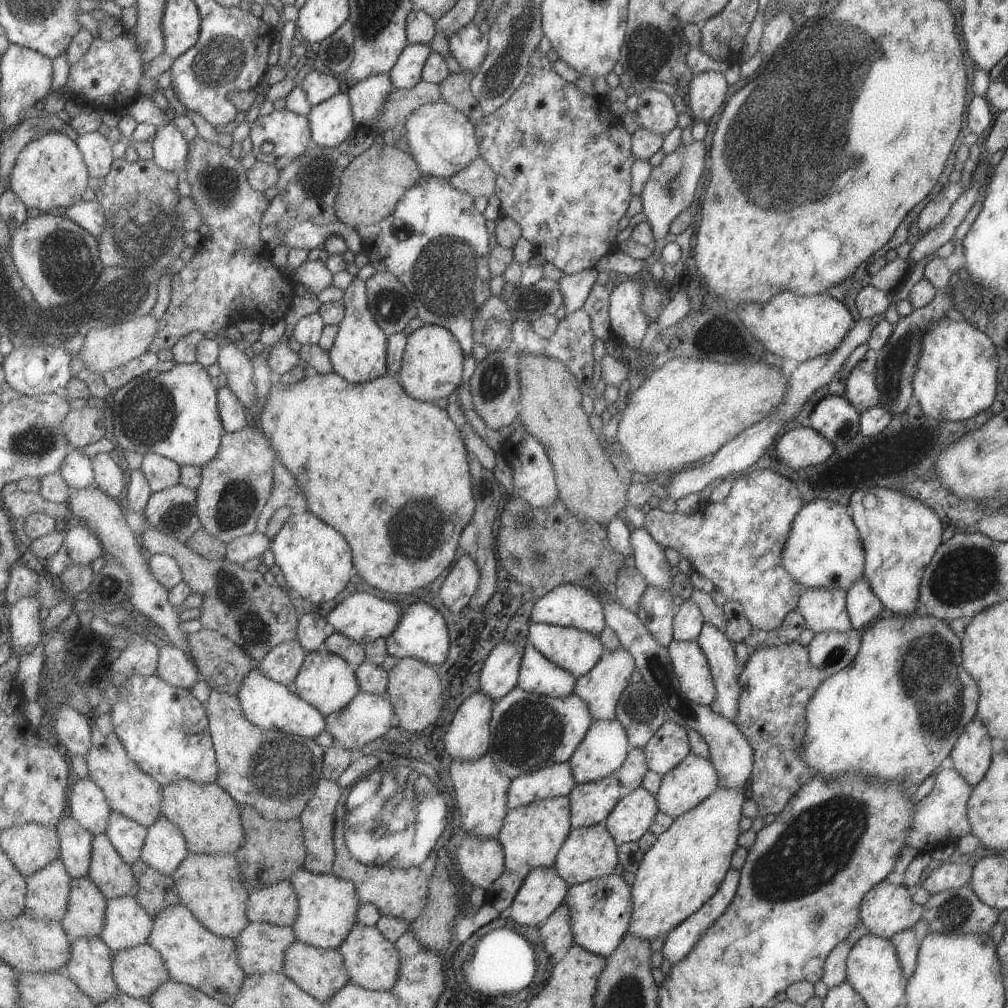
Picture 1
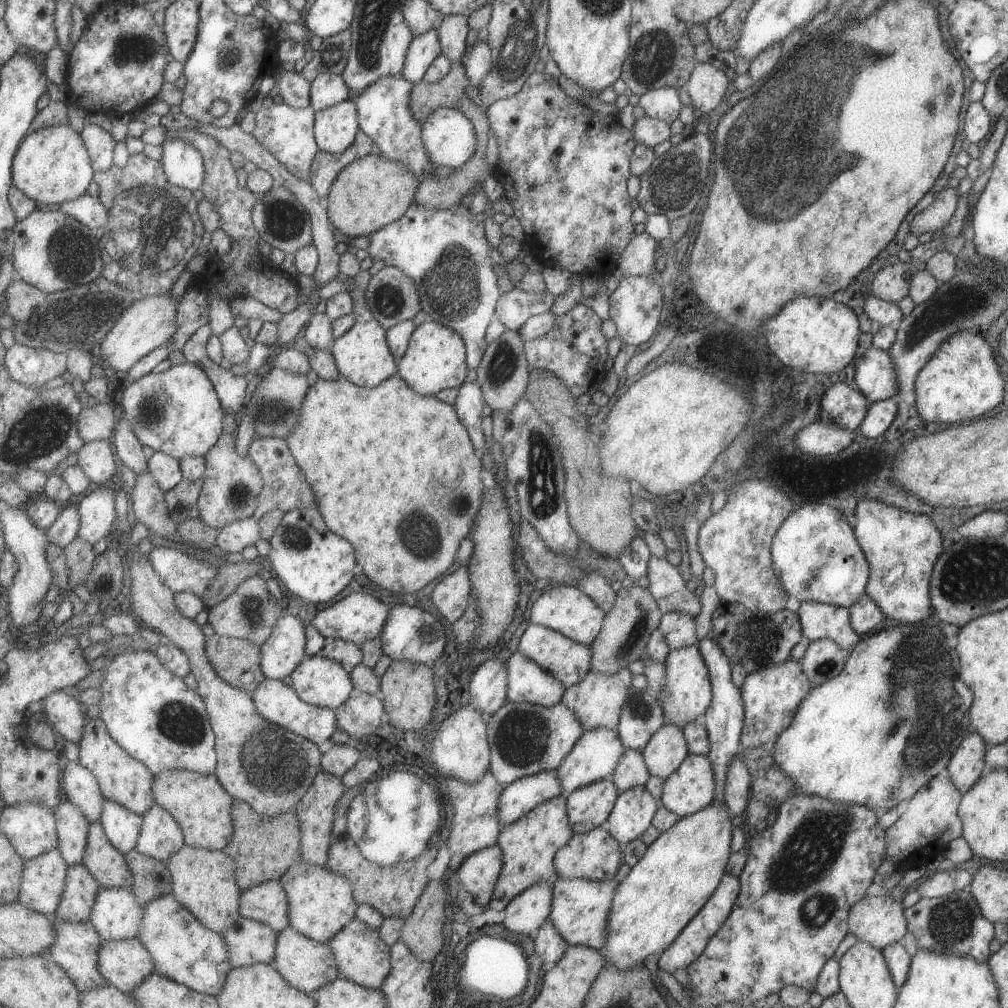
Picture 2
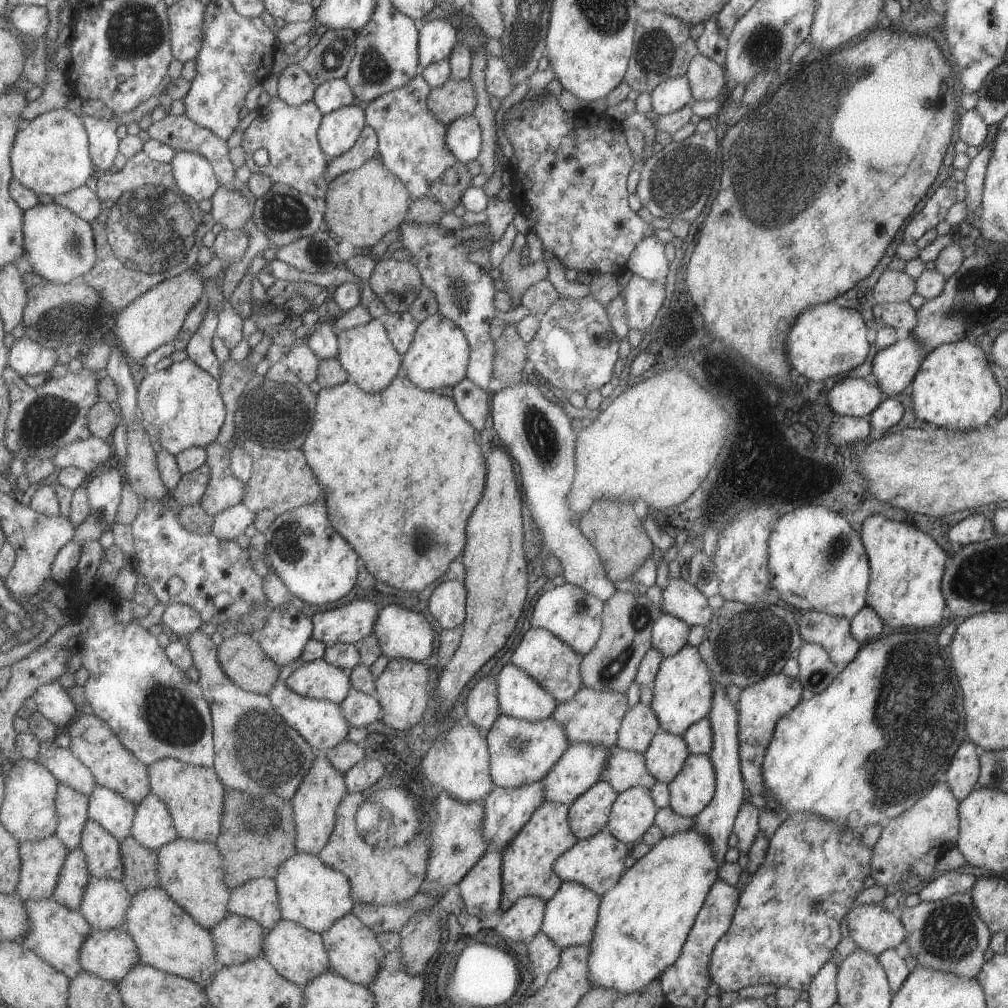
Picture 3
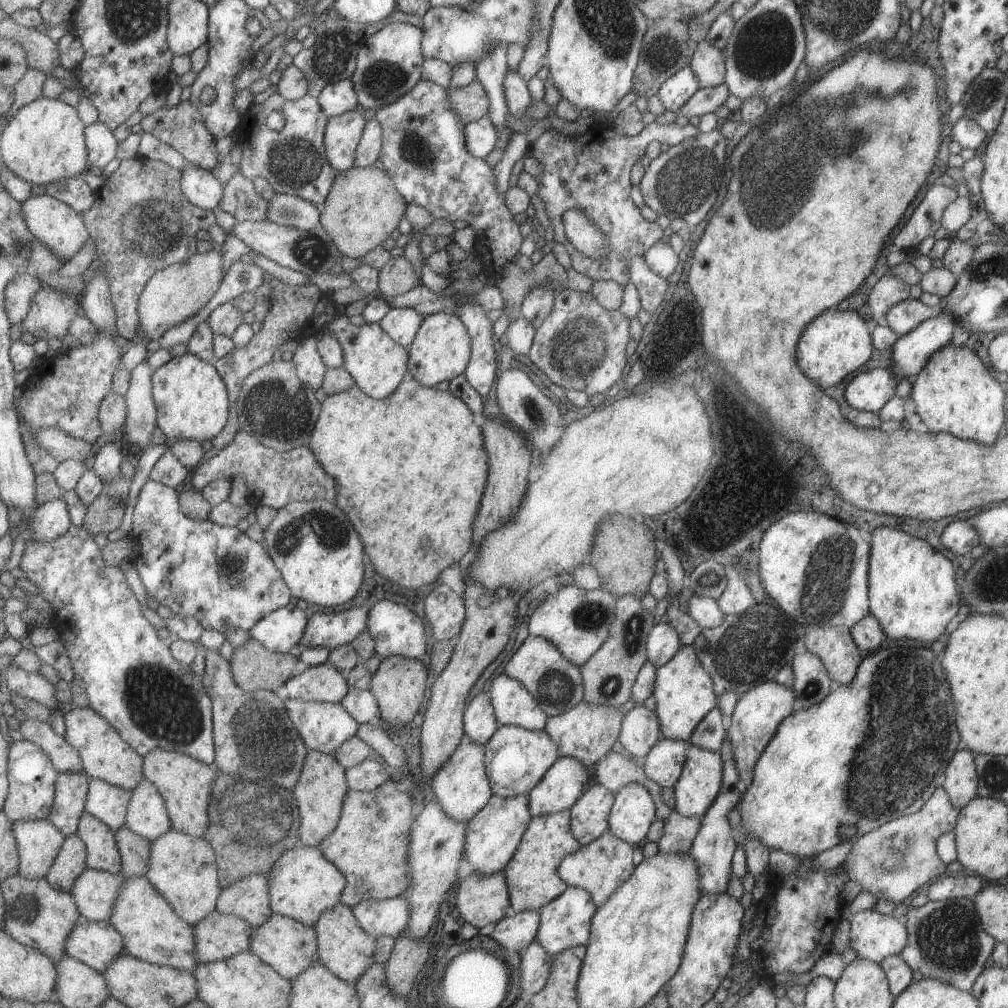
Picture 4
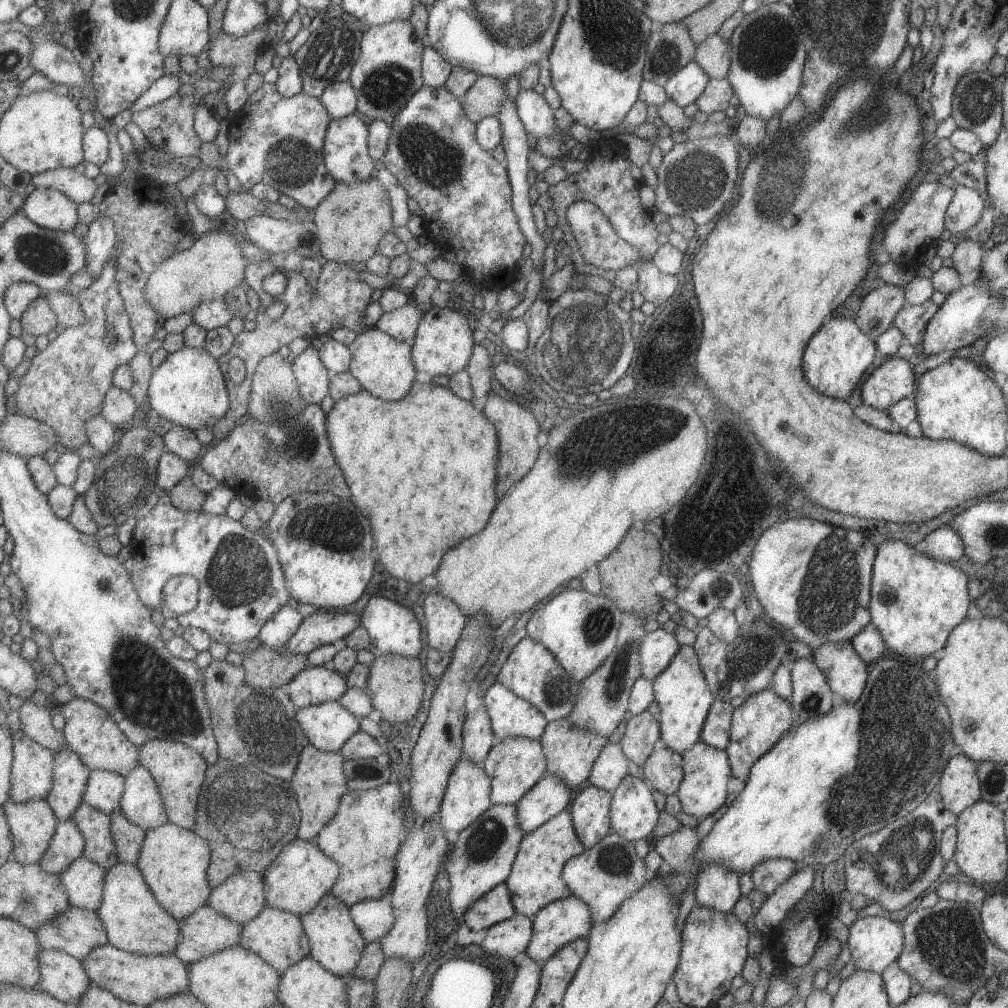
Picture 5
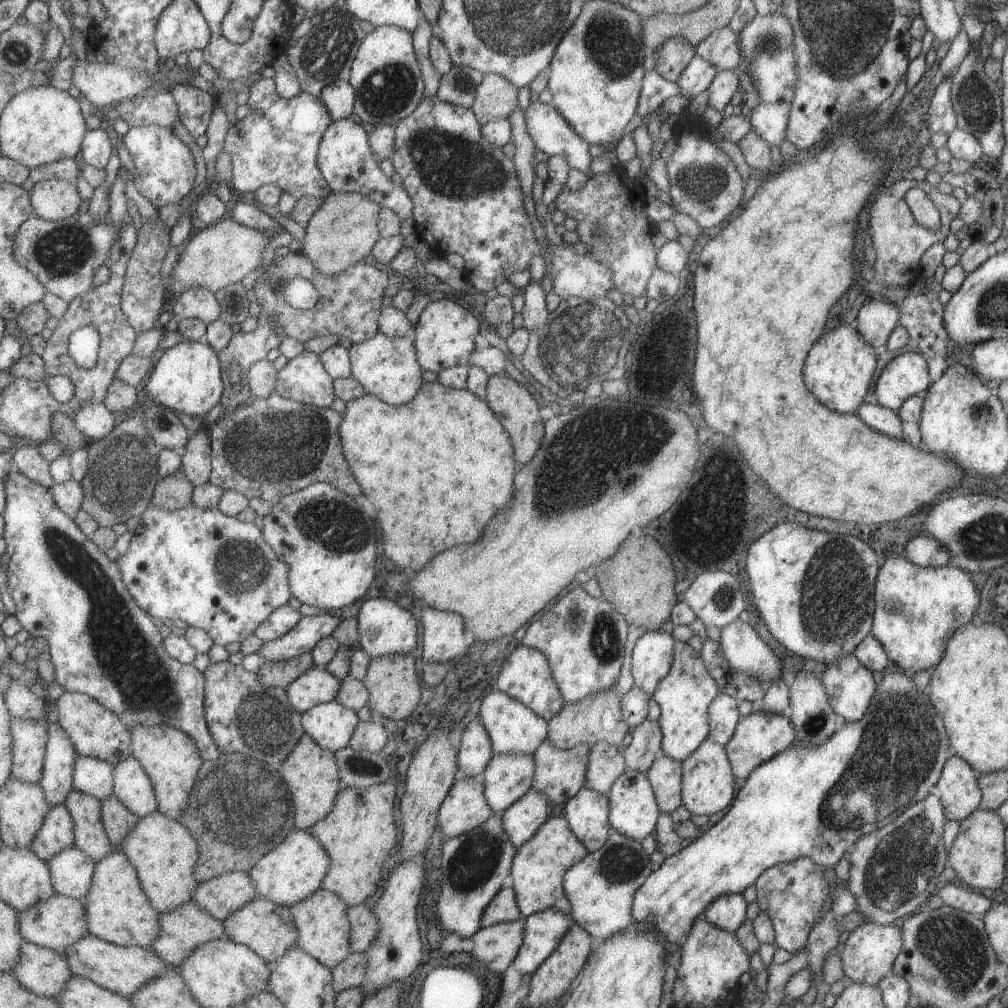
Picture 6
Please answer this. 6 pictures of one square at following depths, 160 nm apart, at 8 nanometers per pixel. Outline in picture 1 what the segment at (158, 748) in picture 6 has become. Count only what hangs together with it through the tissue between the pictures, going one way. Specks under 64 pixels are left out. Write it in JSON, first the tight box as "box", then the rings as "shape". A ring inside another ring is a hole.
{"box":[162,779,248,855],"shape":[[[181,779],[164,786],[162,814],[181,827],[185,838],[188,840],[188,849],[198,855],[237,854],[245,846],[248,836],[242,820],[242,807],[218,782],[205,784],[189,779]]]}

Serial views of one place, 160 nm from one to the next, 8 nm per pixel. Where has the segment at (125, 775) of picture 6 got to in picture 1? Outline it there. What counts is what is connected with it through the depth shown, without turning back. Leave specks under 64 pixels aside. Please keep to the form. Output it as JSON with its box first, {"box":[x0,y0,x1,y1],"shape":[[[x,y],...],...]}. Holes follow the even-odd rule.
{"box":[142,815,191,877],"shape":[[[165,815],[150,826],[148,838],[142,850],[142,859],[159,872],[172,877],[177,869],[191,856],[188,840],[180,826]]]}

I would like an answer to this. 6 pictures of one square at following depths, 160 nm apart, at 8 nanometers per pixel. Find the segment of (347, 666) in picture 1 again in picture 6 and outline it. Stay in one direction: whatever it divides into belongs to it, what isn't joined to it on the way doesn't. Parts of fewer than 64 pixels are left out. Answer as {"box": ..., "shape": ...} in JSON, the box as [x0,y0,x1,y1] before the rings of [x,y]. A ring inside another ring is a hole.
{"box":[288,667,342,712],"shape":[[[313,667],[288,686],[291,704],[307,712],[319,704],[334,701],[340,695],[342,681],[325,667]]]}

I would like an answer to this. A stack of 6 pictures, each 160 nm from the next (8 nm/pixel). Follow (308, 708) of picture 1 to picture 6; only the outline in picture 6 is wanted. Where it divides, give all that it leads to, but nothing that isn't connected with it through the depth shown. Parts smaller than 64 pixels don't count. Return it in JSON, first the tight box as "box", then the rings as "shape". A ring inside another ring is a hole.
{"box":[304,701,360,752],"shape":[[[334,701],[319,704],[304,712],[304,729],[321,748],[340,752],[350,746],[351,740],[360,724],[357,711],[346,708]]]}

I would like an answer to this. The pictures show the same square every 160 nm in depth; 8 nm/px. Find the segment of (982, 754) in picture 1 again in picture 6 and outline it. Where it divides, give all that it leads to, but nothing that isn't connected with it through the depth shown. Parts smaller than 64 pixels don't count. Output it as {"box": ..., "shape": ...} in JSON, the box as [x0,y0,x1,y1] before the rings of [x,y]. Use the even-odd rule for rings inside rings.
{"box":[935,757,982,820],"shape":[[[949,757],[935,784],[946,820],[963,820],[981,807],[982,792],[977,784],[977,772],[961,757]]]}

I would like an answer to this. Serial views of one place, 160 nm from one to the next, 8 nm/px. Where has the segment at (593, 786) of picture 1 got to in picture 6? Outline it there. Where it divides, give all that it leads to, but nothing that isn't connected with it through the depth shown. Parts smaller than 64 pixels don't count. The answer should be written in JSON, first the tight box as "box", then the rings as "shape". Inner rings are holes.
{"box":[563,787,611,852],"shape":[[[582,787],[563,804],[563,818],[585,850],[593,852],[607,840],[611,830],[608,797]]]}

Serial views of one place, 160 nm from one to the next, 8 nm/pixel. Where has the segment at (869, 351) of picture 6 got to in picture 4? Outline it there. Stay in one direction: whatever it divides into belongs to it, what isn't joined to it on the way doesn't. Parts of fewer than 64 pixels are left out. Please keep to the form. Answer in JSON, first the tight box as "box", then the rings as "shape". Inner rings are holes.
{"box":[795,307,873,390],"shape":[[[829,307],[820,315],[813,317],[798,336],[795,348],[796,363],[809,380],[824,390],[837,384],[845,376],[853,374],[861,364],[871,361],[869,356],[873,348],[864,312],[839,311],[835,307]]]}

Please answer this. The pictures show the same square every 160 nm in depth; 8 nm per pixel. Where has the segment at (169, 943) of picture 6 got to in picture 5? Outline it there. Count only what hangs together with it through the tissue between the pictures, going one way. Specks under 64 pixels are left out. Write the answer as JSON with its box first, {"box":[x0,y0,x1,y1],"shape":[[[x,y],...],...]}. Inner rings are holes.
{"box":[175,904,244,965],"shape":[[[207,904],[189,918],[179,921],[184,942],[175,954],[192,965],[242,941],[244,925]]]}

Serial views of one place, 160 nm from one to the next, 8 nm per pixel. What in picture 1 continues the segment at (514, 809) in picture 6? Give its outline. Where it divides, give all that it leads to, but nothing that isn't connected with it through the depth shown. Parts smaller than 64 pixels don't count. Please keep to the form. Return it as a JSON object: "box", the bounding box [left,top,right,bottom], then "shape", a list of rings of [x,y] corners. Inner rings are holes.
{"box":[568,718,629,783],"shape":[[[616,718],[592,721],[583,740],[577,745],[577,748],[568,760],[575,782],[586,783],[611,775],[614,770],[618,770],[621,764],[623,764],[629,748],[625,729]]]}

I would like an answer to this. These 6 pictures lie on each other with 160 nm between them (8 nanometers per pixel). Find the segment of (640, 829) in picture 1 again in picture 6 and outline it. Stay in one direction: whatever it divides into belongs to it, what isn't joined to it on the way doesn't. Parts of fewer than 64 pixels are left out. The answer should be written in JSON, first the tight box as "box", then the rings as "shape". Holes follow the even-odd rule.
{"box":[607,768,660,841],"shape":[[[626,768],[613,781],[607,797],[608,821],[611,830],[615,830],[627,838],[641,841],[656,827],[660,812],[645,773]]]}

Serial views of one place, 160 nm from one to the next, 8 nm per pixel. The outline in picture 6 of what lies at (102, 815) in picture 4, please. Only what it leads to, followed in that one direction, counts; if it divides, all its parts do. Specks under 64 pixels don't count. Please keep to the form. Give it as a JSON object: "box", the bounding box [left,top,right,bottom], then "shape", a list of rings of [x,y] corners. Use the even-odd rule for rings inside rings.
{"box":[75,756,115,801],"shape":[[[77,756],[75,790],[104,801],[114,794],[115,768],[109,762],[87,756]]]}

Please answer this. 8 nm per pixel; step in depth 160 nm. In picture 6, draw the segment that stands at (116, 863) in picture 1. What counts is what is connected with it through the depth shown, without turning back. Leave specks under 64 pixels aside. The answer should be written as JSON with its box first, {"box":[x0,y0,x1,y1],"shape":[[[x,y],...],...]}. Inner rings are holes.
{"box":[66,790,115,863],"shape":[[[74,790],[66,804],[76,822],[76,846],[98,863],[115,848],[104,825],[104,804],[97,797]]]}

